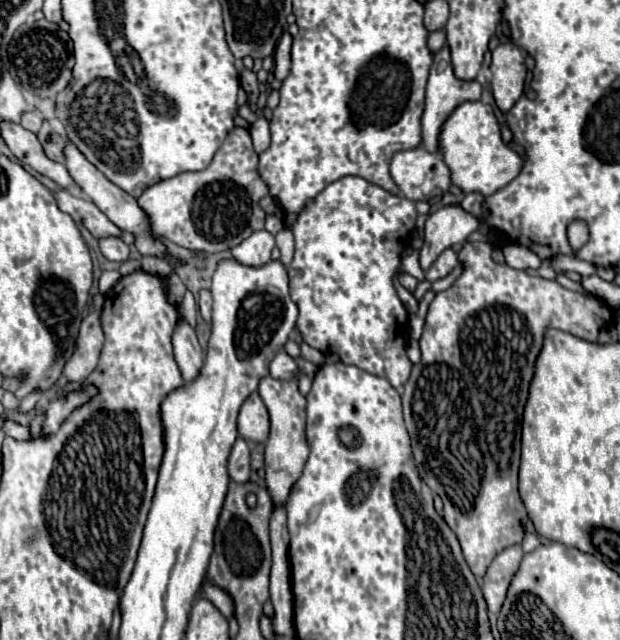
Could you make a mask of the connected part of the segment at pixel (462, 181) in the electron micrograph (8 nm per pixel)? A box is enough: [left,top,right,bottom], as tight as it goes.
[438,100,522,196]

